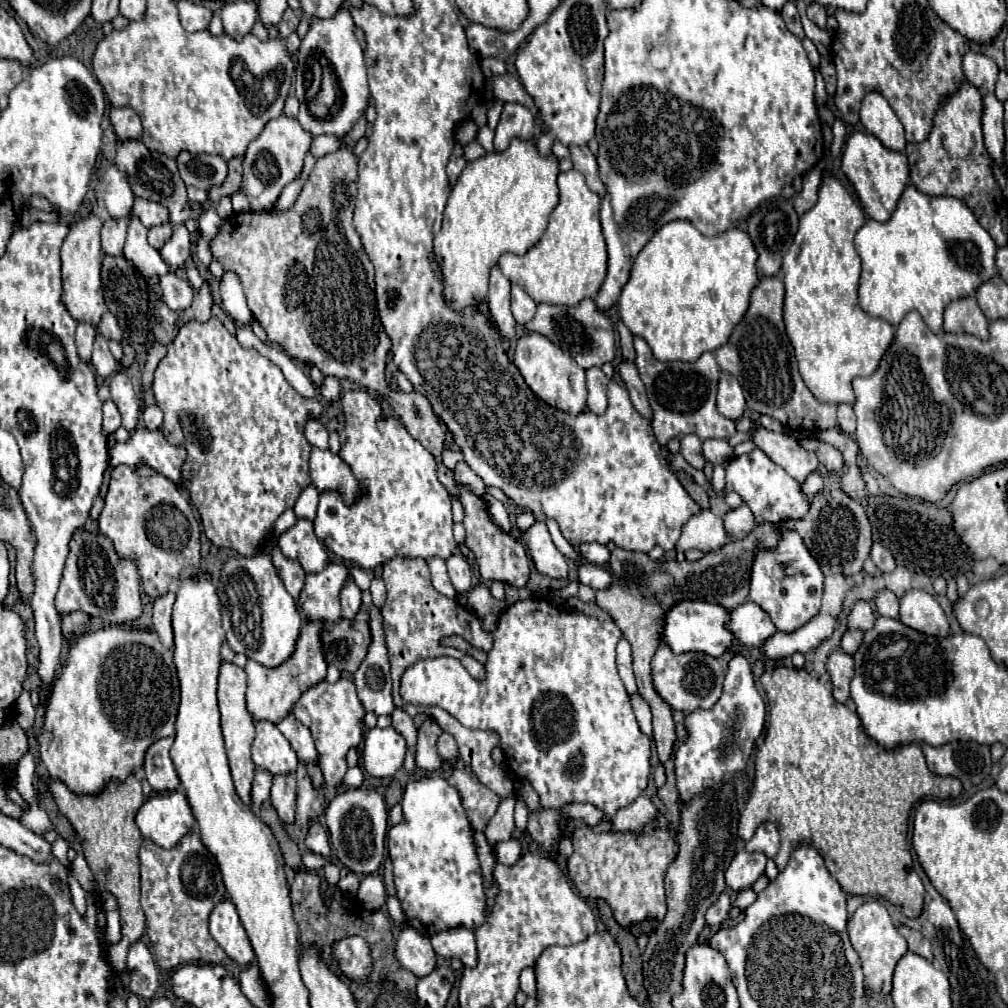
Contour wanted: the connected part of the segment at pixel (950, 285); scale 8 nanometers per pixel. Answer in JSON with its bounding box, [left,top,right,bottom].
[856,185,996,333]

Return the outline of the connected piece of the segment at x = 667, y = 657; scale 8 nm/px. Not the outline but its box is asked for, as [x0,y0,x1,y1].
[652,645,724,713]

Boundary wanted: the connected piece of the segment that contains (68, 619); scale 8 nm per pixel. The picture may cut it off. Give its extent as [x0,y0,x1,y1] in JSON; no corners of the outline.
[60,611,90,639]

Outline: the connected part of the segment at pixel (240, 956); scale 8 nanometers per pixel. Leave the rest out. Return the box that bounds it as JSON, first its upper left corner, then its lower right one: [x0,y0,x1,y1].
[210,897,254,965]

